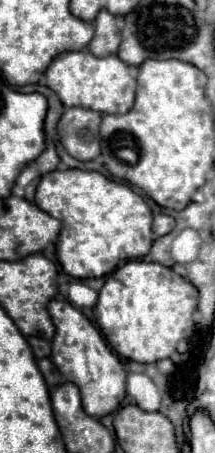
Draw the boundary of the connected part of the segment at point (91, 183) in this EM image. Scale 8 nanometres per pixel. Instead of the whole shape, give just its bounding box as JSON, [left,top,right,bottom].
[35,170,155,278]

